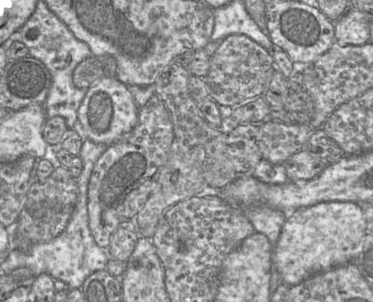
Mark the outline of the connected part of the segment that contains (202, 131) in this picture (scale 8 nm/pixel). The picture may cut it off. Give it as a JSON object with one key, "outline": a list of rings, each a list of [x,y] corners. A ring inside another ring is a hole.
{"outline":[[[171,63],[156,79],[155,93],[167,107],[174,130],[174,140],[167,162],[151,177],[154,188],[135,217],[139,236],[152,239],[162,214],[174,204],[200,194],[206,187],[223,188],[237,179],[227,158],[226,135],[211,126],[188,89],[190,74],[186,67]]]}

